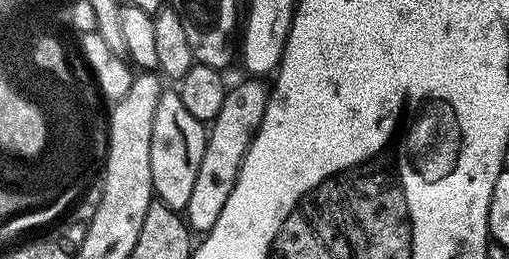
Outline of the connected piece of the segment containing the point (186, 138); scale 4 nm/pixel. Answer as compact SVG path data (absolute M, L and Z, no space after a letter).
M164 92L157 104L157 116L153 116L153 148L149 160L153 168L155 197L170 210L186 212L189 200L193 200L193 184L197 184L197 172L201 172L205 160L208 133L208 127L185 108L179 92Z

